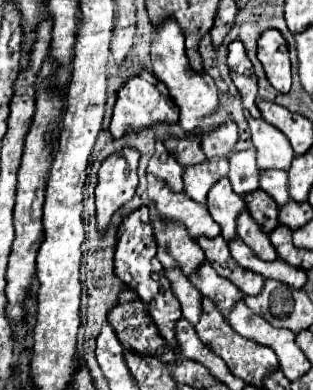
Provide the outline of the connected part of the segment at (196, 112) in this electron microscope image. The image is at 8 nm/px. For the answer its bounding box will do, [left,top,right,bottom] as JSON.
[150,19,218,133]

